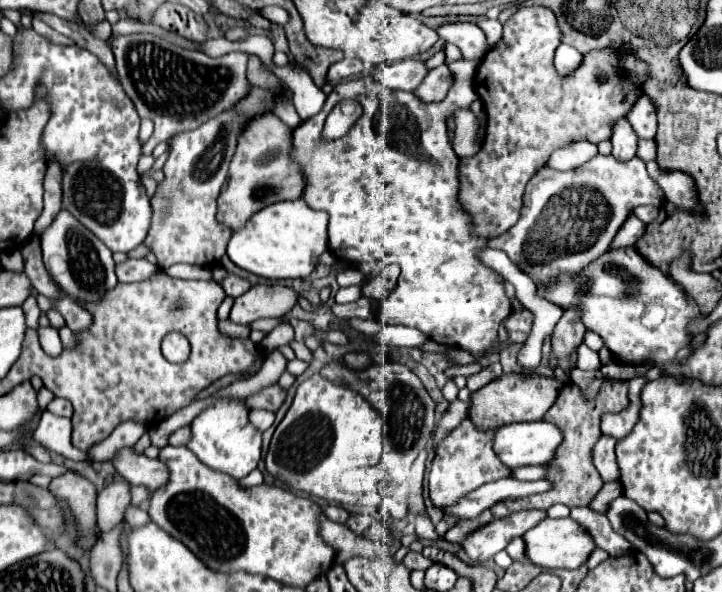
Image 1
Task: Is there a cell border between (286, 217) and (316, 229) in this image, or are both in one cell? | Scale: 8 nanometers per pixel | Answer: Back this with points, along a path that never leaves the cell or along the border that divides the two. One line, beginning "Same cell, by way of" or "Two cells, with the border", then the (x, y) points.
Same cell, by way of (316, 228)

